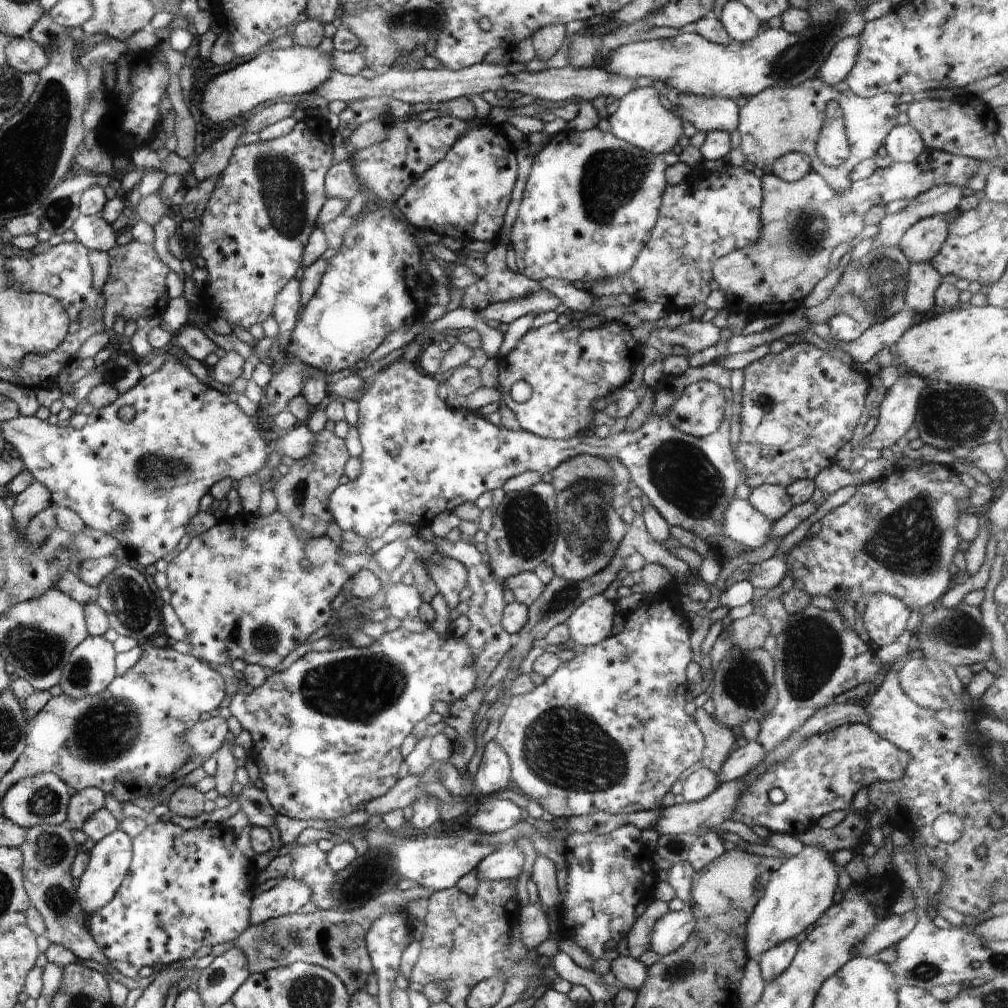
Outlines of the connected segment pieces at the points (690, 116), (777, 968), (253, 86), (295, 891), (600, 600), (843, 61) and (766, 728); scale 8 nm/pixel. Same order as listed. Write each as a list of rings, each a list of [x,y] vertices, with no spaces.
[[[679,95],[680,105],[676,107],[676,112],[680,117],[688,119],[700,131],[726,131],[732,132],[739,125],[739,108],[736,101],[726,97],[692,97],[691,95]]]
[[[790,939],[761,954],[758,961],[765,984],[779,977],[791,965],[797,950],[798,944]]]
[[[290,47],[289,49],[268,50],[258,56],[242,61],[236,68],[217,74],[210,79],[200,96],[200,110],[212,126],[221,125],[242,114],[248,114],[258,104],[280,100],[286,96],[298,96],[313,92],[316,87],[328,80],[334,70],[330,54],[316,49]]]
[[[288,874],[254,895],[249,921],[262,926],[264,921],[297,913],[310,900],[310,887]]]
[[[604,595],[591,596],[567,618],[572,640],[589,647],[610,637],[616,613],[616,602],[606,599]]]
[[[846,37],[830,51],[818,72],[818,78],[826,84],[838,84],[845,80],[859,53],[859,38]]]
[[[810,604],[804,610],[789,615],[787,630],[776,637],[776,642],[776,650],[770,654],[775,664],[777,701],[771,712],[760,721],[761,729],[757,737],[742,748],[736,746],[725,760],[717,774],[720,784],[747,775],[768,753],[786,742],[814,712],[834,703],[836,696],[853,687],[872,682],[882,665],[877,653],[870,650],[868,643],[848,627],[837,609],[823,611]]]

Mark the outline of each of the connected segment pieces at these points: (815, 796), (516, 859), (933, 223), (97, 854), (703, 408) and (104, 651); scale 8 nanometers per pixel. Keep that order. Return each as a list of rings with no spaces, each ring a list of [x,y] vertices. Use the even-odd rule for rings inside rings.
[[[848,723],[833,728],[828,732],[811,736],[807,742],[795,749],[785,761],[771,764],[758,777],[749,781],[747,790],[737,803],[737,809],[729,820],[744,822],[746,826],[763,826],[773,833],[790,834],[799,838],[806,834],[819,818],[834,811],[849,811],[852,807],[854,795],[860,788],[867,788],[874,781],[892,782],[898,780],[909,763],[909,754],[895,747],[891,742],[878,736],[868,725],[862,723]],[[772,788],[780,788],[786,799],[780,804],[774,804],[768,799],[768,792]]]
[[[514,844],[500,846],[477,864],[476,876],[480,881],[512,881],[522,874],[524,855]]]
[[[956,209],[948,215],[936,215],[919,220],[903,234],[899,249],[909,258],[910,262],[931,261],[940,252],[948,236],[948,216],[956,218],[960,216],[960,213],[961,210]]]
[[[116,829],[107,834],[102,840],[88,844],[89,861],[82,873],[78,884],[78,896],[81,898],[82,908],[85,908],[88,916],[100,911],[112,898],[117,895],[125,876],[129,874],[132,866],[133,841],[129,833]]]
[[[712,381],[689,384],[672,405],[667,419],[683,433],[705,437],[718,430],[727,405],[722,388]]]
[[[88,637],[63,666],[60,688],[70,698],[100,694],[117,675],[113,643],[104,637]]]

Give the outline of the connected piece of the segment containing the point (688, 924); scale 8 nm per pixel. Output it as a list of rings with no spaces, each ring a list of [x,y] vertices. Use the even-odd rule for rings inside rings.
[[[685,908],[682,911],[669,910],[651,932],[651,948],[661,957],[680,948],[692,935],[695,922],[693,913]]]

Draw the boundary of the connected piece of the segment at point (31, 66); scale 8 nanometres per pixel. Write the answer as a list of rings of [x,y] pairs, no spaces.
[[[11,37],[5,53],[8,64],[23,73],[39,73],[48,64],[47,52],[30,38]]]

